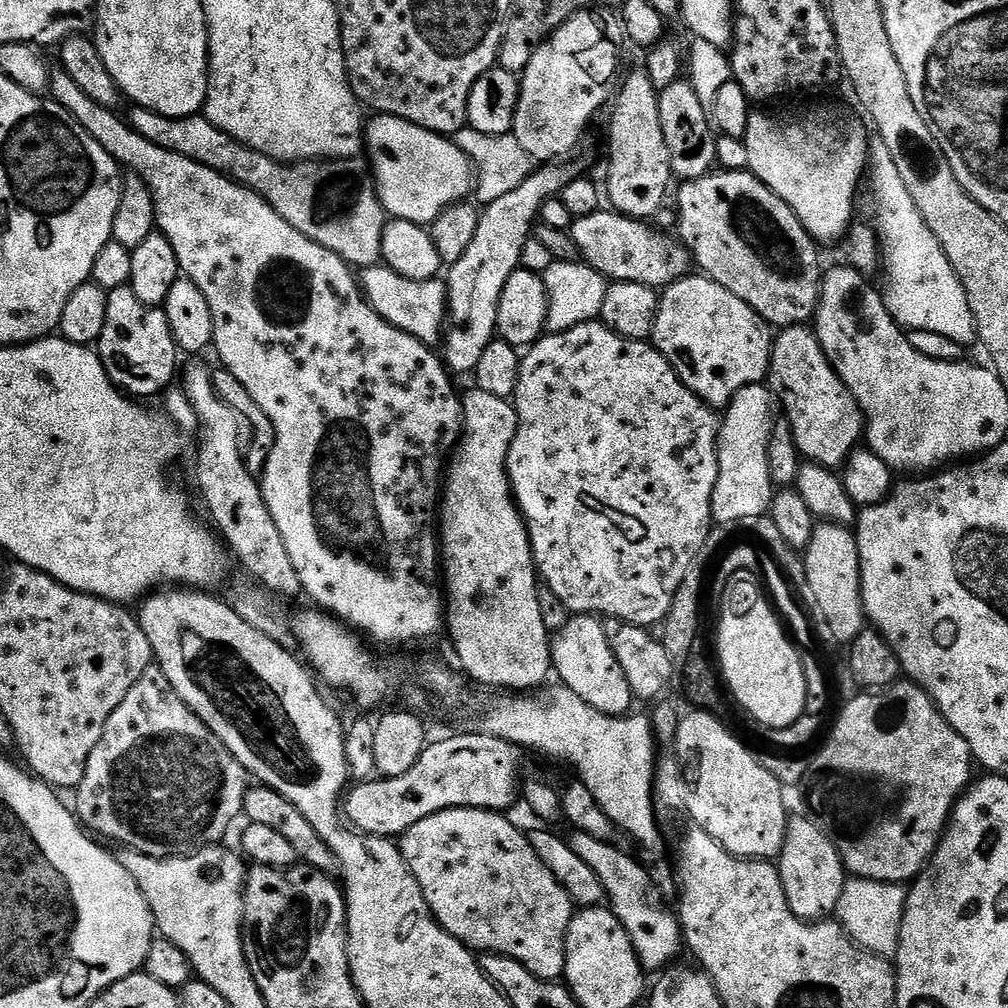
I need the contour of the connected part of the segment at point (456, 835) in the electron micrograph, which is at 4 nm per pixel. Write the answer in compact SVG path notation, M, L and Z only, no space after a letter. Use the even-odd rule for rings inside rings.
M451 808L442 810L438 814L430 814L430 818L422 818L410 830L399 837L398 847L404 856L404 861L408 864L408 869L414 874L418 886L424 895L424 901L428 904L428 910L433 920L441 928L447 930L455 940L462 942L465 948L472 949L476 954L491 954L493 956L509 956L514 962L526 966L530 974L534 974L539 980L556 982L563 977L564 967L566 966L566 934L574 915L574 905L566 890L556 879L551 870L548 869L534 854L534 848L530 846L527 835L519 832L514 825L508 821L507 815L498 812L487 812L484 808Z

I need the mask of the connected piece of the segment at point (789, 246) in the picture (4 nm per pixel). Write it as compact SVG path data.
M716 170L697 180L685 180L679 187L674 192L674 228L680 231L678 239L692 255L695 267L718 286L730 290L730 294L742 298L768 325L780 330L807 325L820 303L822 267L816 253L818 245L798 222L794 210L747 170Z

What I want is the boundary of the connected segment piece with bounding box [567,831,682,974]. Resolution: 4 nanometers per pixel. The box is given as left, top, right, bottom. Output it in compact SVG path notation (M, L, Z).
M573 831L571 835L567 837L568 844L599 878L604 887L607 907L622 922L642 967L652 974L669 967L680 948L682 952L680 922L677 913L664 905L659 890L652 885L651 874L634 857L614 848L616 846L613 843L590 838L590 834L585 832Z

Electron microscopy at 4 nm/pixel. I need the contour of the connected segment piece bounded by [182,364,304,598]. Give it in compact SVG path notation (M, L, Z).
M192 364L185 372L183 369L182 380L183 376L182 391L194 410L200 432L200 449L196 452L196 484L208 507L207 519L214 525L231 555L240 559L241 566L257 580L253 581L265 593L303 597L302 578L298 578L298 570L294 570L294 562L290 562L286 541L278 531L274 514L270 514L270 506L266 506L259 479L250 474L244 461L242 440L240 444L242 420L237 409L231 408L214 390L212 372L206 365Z

